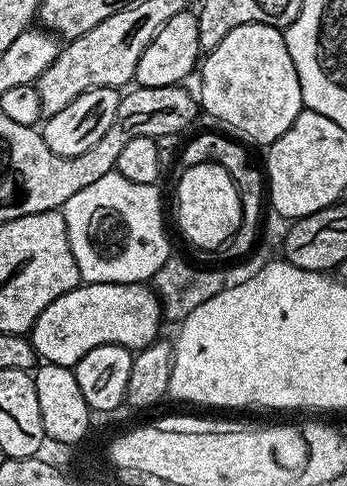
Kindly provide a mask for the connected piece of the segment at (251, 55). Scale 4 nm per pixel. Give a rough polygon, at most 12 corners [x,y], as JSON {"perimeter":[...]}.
{"perimeter":[[277,26],[207,50],[199,108],[261,147],[304,108]]}

